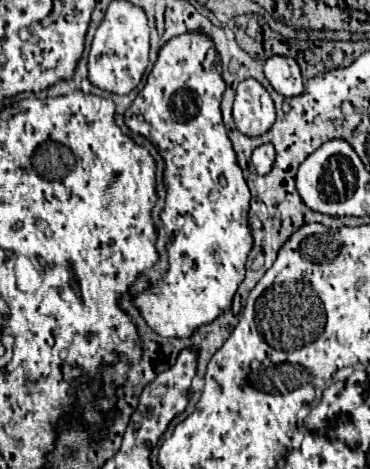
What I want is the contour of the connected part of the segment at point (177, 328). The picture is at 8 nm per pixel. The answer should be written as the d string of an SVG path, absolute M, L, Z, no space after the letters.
M201 30L185 32L167 40L159 50L145 88L139 92L125 114L125 124L133 132L149 138L165 158L167 202L161 220L169 236L169 270L161 282L151 286L151 290L135 296L135 304L151 330L165 338L189 338L195 328L213 322L231 306L233 294L245 278L245 262L253 246L247 226L251 193L241 168L237 166L231 140L221 120L221 96L225 92L225 80L217 60L213 66L205 64L209 50L213 50L213 40Z

